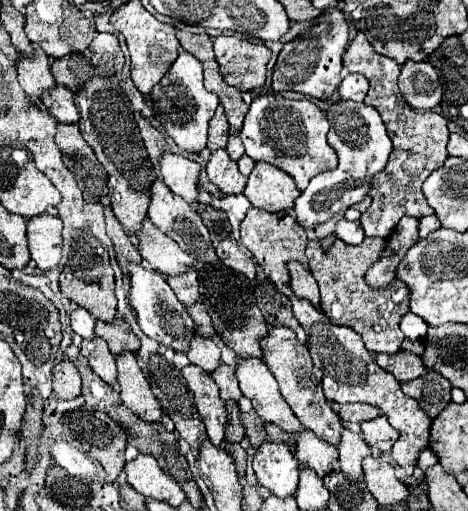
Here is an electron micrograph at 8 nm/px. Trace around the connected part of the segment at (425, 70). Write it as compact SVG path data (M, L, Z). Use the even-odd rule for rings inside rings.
M409 61L401 67L399 91L403 99L417 111L429 111L441 103L443 89L431 63Z

